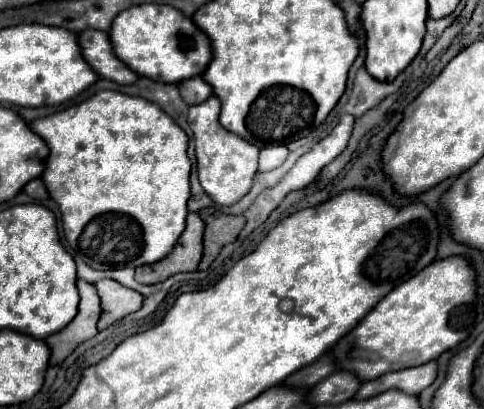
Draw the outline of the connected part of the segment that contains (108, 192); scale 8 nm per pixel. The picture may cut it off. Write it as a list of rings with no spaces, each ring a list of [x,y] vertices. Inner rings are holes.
[[[100,90],[92,98],[80,102],[78,106],[72,106],[72,108],[66,108],[58,114],[34,120],[30,124],[30,128],[50,148],[50,156],[46,160],[46,170],[44,170],[42,176],[44,176],[44,182],[46,182],[46,188],[48,188],[50,196],[56,200],[56,204],[62,212],[62,222],[64,222],[62,228],[64,228],[68,244],[74,250],[82,252],[84,256],[88,256],[94,262],[100,262],[100,264],[106,264],[106,266],[112,266],[112,268],[122,268],[122,266],[136,268],[136,266],[142,266],[142,264],[152,264],[152,262],[162,260],[174,248],[176,240],[184,232],[184,222],[186,222],[186,216],[188,216],[186,202],[190,198],[190,160],[188,160],[188,154],[186,154],[188,136],[178,124],[172,122],[172,118],[168,114],[164,114],[156,104],[152,104],[144,98],[126,96],[126,94],[120,94],[120,92],[114,92],[114,90]]]

